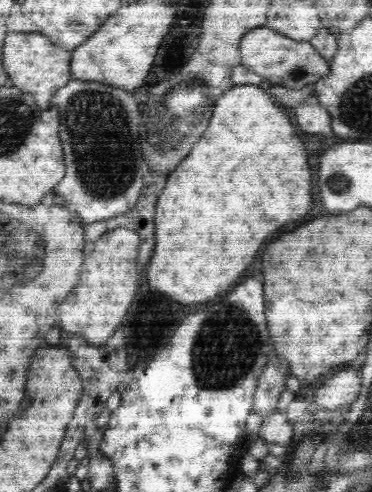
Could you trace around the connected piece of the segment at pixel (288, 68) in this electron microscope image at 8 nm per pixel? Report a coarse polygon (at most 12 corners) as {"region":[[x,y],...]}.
{"region":[[262,26],[241,65],[271,84],[314,87],[329,64],[310,42]]}

